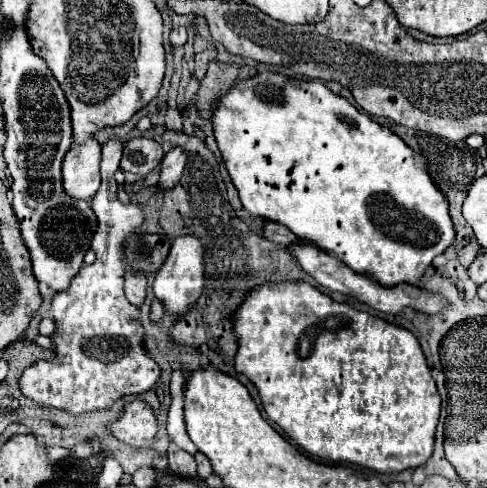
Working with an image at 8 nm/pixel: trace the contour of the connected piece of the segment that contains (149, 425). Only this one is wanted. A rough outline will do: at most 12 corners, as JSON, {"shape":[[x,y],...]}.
{"shape":[[135,399],[109,431],[127,445],[151,447],[157,421]]}

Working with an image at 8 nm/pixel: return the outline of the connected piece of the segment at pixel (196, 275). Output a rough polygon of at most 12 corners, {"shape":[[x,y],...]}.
{"shape":[[173,239],[153,281],[165,311],[183,315],[205,281],[201,241]]}

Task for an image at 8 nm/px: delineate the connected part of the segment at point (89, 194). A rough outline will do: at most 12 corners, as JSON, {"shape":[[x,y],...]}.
{"shape":[[101,143],[71,145],[63,159],[63,187],[91,201],[101,185]]}

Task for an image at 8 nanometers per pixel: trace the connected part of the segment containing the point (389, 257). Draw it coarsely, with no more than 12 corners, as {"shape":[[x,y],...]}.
{"shape":[[321,81],[213,109],[249,213],[383,287],[455,241],[401,137]]}

